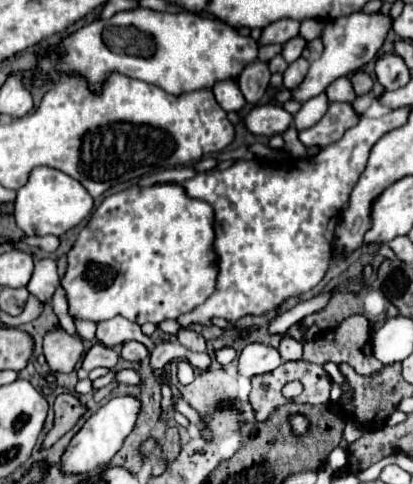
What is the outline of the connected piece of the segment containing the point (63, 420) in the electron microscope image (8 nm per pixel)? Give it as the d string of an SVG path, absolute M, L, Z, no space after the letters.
M62 393L62 395L56 397L54 411L56 411L56 415L54 415L54 427L44 437L42 449L48 449L50 445L54 445L66 431L70 431L76 425L76 421L84 413L84 405L74 395Z

